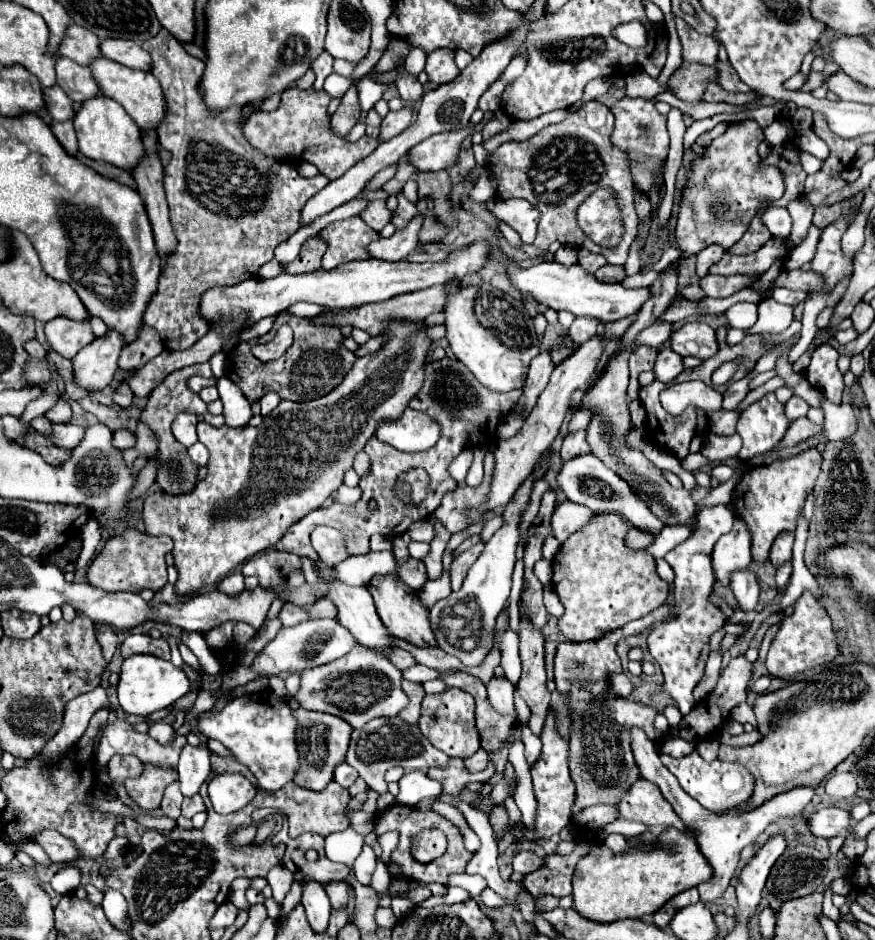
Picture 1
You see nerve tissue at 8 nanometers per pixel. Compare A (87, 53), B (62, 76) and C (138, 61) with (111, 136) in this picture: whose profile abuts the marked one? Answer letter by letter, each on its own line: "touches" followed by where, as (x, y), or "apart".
A: apart
B: touches (89, 98)
C: apart

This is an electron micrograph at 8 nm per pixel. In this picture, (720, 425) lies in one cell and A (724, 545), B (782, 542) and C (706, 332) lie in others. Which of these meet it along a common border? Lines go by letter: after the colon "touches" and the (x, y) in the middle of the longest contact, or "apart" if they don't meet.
A: apart
B: apart
C: apart

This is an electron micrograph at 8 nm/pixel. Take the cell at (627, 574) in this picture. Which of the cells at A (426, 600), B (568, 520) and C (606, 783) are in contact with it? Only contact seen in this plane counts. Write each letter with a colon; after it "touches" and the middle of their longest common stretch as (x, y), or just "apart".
A: apart
B: touches (578, 530)
C: touches (619, 627)

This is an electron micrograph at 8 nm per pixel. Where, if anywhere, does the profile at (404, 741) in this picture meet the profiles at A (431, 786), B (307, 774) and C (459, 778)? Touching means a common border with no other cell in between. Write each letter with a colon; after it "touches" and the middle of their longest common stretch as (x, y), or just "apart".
A: touches (416, 769)
B: touches (348, 745)
C: touches (439, 767)

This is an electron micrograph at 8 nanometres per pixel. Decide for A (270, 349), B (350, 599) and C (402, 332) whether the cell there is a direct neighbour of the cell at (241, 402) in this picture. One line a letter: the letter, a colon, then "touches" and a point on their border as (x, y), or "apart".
A: apart
B: apart
C: touches (236, 427)

